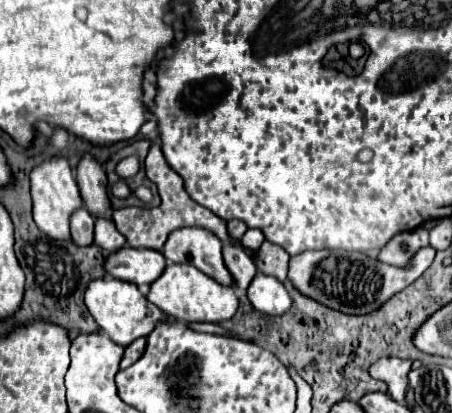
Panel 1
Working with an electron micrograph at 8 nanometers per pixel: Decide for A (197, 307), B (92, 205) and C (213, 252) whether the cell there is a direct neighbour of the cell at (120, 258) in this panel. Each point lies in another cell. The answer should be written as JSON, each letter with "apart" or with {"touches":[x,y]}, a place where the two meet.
{"A":{"touches":[160,275]},"B":"apart","C":{"touches":[164,257]}}

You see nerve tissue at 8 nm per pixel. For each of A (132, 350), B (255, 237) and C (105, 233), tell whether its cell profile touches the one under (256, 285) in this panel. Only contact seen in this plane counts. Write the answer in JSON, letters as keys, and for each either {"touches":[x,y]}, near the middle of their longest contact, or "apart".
{"A":"apart","B":"apart","C":"apart"}

